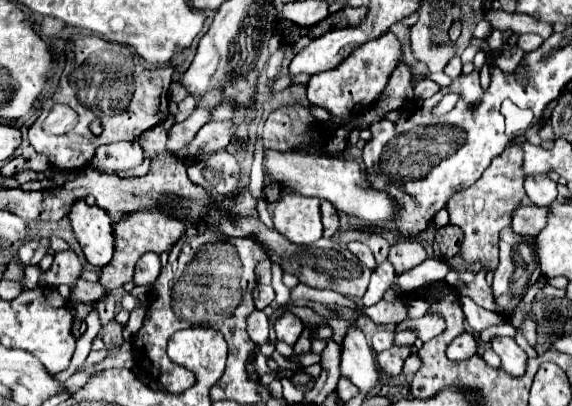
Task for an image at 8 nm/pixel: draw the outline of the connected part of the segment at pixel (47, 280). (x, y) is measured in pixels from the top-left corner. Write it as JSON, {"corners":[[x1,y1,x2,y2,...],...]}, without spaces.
{"corners":[[73,250,57,252,53,266,41,274,39,284,47,286,47,288,57,288,59,284,65,284,65,286,69,286,69,290,73,290,75,282,81,278,81,274,83,274,83,266]]}

